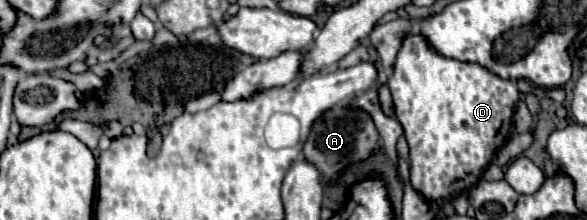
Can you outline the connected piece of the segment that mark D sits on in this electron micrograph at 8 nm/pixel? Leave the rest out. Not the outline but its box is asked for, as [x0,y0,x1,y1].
[388,33,518,203]

